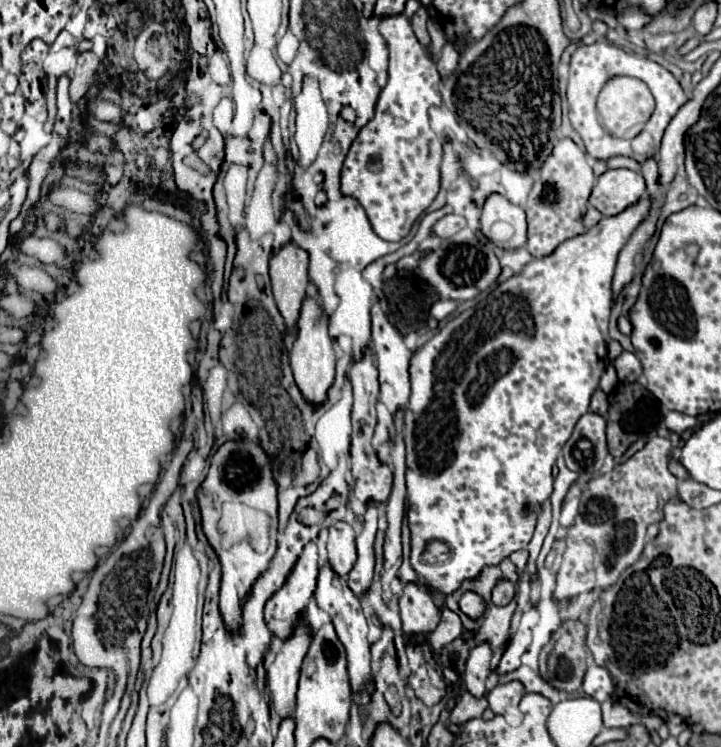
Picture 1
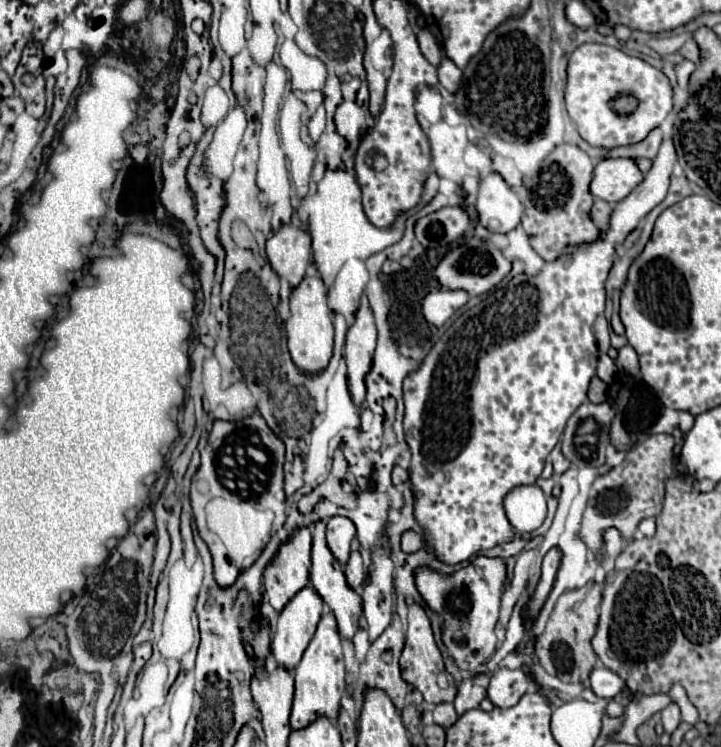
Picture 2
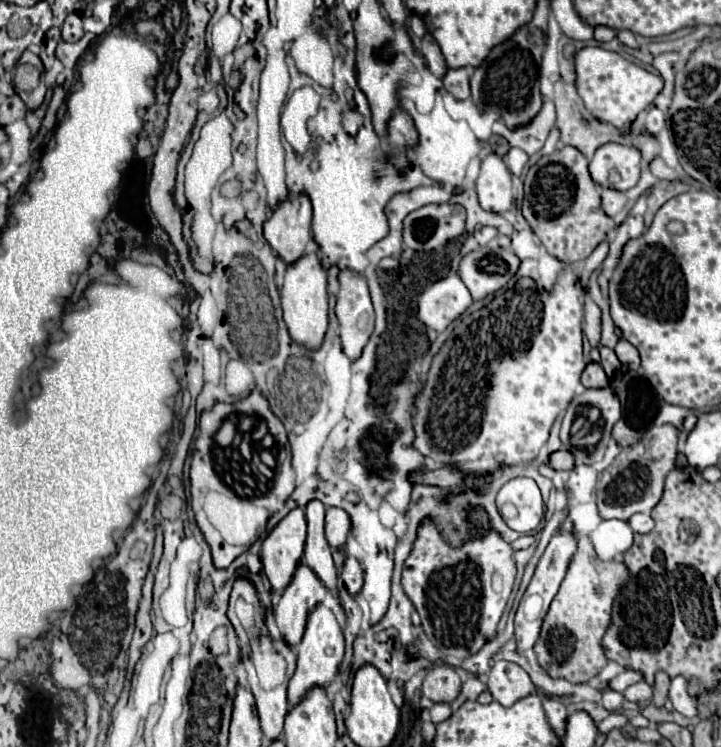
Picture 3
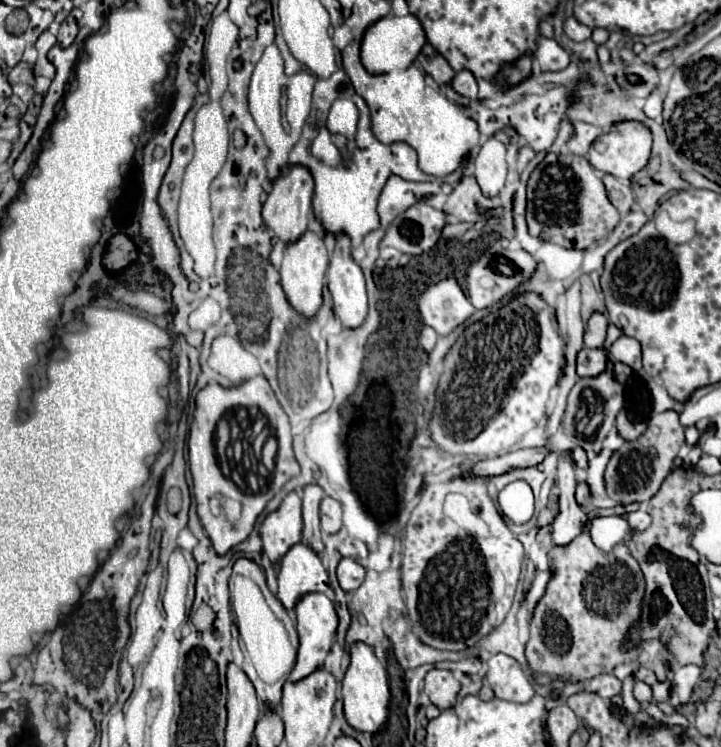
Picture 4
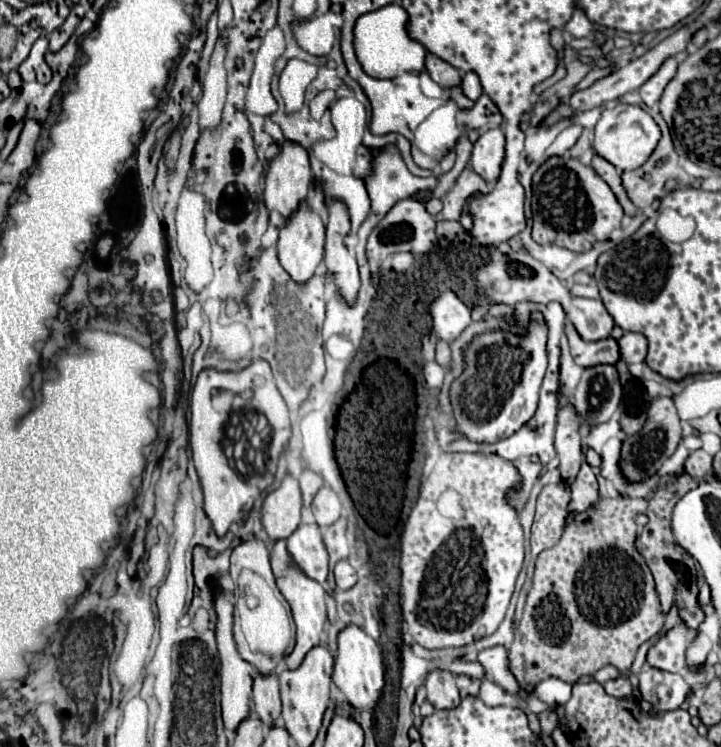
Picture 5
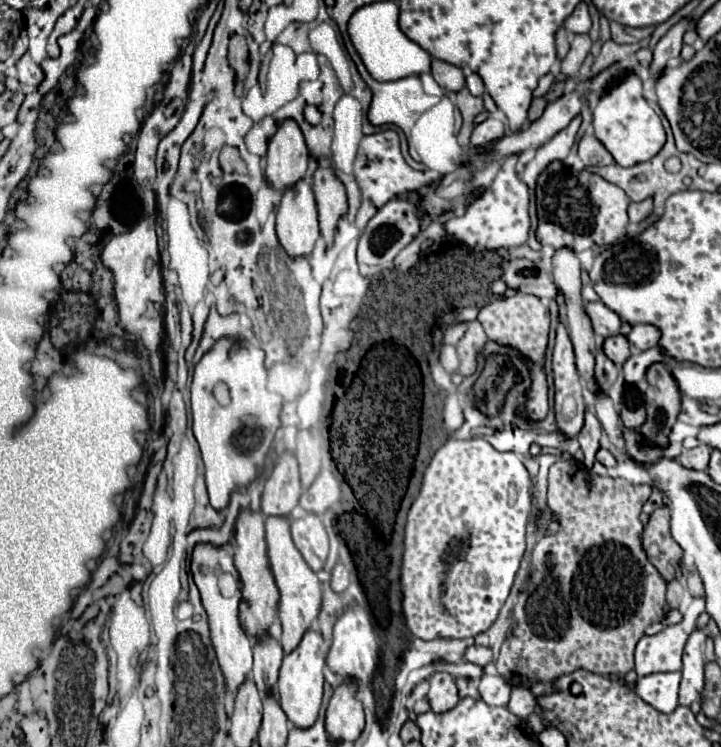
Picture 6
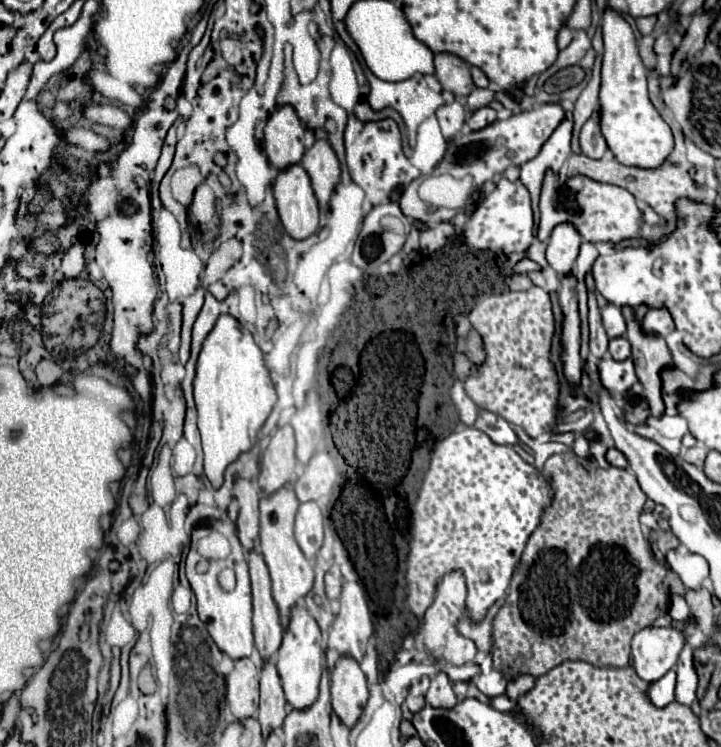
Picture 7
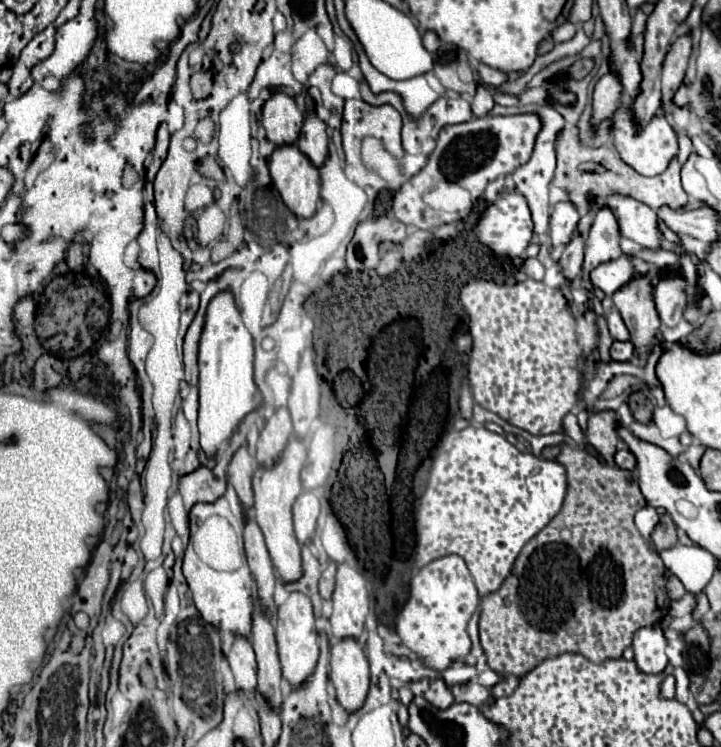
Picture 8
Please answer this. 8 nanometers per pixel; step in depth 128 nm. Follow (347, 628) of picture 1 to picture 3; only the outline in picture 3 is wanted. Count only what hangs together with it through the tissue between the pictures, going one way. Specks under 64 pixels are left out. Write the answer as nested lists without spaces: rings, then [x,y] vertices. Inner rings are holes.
[[[312,500],[306,506],[308,538],[306,538],[302,564],[308,564],[308,568],[316,572],[320,582],[338,598],[338,572],[332,560],[332,550],[324,538],[324,514],[326,508],[318,500]]]

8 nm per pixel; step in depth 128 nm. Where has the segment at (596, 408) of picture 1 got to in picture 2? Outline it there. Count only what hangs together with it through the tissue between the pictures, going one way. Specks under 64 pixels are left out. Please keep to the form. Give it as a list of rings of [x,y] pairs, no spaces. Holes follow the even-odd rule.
[[[594,378],[590,382],[590,390],[588,390],[588,400],[594,404],[602,404],[606,402],[606,384],[600,378]]]

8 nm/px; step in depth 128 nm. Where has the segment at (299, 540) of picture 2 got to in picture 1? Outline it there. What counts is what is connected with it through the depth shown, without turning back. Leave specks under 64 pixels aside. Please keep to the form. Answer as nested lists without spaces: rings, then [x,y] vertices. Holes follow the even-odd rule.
[[[310,542],[310,544],[304,548],[304,552],[300,554],[300,558],[298,558],[298,562],[296,562],[292,574],[288,576],[286,584],[266,602],[264,622],[266,622],[268,630],[270,630],[276,638],[280,638],[282,642],[288,640],[288,638],[294,634],[298,620],[300,620],[300,618],[304,616],[304,612],[308,610],[310,600],[312,600],[312,596],[314,596],[314,592],[316,592],[318,572],[320,572],[320,566],[318,566],[318,550],[316,550],[316,544]]]

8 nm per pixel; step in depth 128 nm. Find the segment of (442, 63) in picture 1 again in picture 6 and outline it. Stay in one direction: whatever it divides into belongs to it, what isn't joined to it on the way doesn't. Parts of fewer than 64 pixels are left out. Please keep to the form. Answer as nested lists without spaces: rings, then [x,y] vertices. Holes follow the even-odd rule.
[[[470,74],[470,76],[466,78],[466,88],[470,90],[472,96],[482,96],[482,94],[484,94],[484,82],[482,82],[480,76],[476,76],[476,74]]]

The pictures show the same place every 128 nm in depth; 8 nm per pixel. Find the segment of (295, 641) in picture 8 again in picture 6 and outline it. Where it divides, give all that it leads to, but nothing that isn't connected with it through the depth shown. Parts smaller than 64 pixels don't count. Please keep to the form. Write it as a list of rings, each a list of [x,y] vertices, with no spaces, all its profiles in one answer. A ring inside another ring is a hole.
[[[308,630],[300,642],[300,646],[284,656],[282,668],[280,668],[280,680],[278,680],[278,698],[280,698],[280,708],[288,716],[288,720],[296,728],[312,728],[316,722],[316,716],[320,712],[322,704],[322,694],[324,694],[324,664],[328,656],[328,646],[324,644],[320,632]]]

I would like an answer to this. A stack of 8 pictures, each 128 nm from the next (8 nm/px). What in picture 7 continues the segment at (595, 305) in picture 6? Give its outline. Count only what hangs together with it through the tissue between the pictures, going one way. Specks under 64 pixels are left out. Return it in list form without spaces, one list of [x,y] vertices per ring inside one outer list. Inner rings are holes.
[[[606,304],[602,308],[602,324],[604,324],[604,330],[610,338],[618,338],[626,332],[626,320],[624,320],[624,314],[618,306],[614,304]]]

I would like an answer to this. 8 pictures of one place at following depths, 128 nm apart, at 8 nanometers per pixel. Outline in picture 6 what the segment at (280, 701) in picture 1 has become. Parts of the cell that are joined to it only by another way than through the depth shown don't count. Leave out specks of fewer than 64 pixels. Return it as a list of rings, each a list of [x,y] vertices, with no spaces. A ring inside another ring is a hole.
[[[308,514],[304,518],[292,520],[290,528],[292,528],[294,546],[302,554],[304,562],[314,572],[320,572],[328,558],[328,536],[326,536],[320,516]]]

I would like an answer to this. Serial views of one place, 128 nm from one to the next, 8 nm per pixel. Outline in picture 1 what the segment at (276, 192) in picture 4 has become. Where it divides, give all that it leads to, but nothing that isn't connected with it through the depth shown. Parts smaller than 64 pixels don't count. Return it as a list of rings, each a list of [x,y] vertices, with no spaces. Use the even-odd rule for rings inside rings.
[[[292,242],[280,248],[270,260],[270,280],[286,330],[296,332],[296,320],[308,286],[308,254]]]

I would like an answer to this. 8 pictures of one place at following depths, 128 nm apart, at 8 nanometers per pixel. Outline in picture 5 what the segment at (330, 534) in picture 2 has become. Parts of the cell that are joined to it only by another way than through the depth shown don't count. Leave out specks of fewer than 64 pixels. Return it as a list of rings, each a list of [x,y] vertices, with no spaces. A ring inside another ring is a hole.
[[[322,488],[312,502],[312,514],[316,518],[316,524],[330,526],[340,518],[340,512],[342,512],[342,504],[338,496],[334,496],[330,488]]]

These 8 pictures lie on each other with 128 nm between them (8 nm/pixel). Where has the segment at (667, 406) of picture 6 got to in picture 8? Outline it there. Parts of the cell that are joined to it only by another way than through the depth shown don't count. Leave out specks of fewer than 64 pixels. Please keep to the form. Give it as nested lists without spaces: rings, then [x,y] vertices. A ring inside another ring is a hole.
[[[648,278],[632,280],[612,296],[612,302],[622,314],[622,320],[630,332],[630,342],[634,344],[636,358],[648,358],[652,344],[660,334],[660,320],[654,308],[652,286]],[[642,346],[646,352],[638,354]]]

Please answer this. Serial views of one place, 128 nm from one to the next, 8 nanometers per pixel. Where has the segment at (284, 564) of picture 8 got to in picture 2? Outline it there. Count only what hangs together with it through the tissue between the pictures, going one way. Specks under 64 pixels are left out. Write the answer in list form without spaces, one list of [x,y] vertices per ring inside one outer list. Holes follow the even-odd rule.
[[[332,612],[322,614],[318,630],[310,640],[294,674],[296,674],[296,692],[294,692],[292,716],[290,716],[292,730],[306,728],[308,724],[312,724],[312,720],[318,720],[320,716],[328,716],[328,720],[336,722],[340,714],[340,698],[346,692],[346,682],[344,682],[346,672],[344,672],[344,656],[342,656],[342,638],[338,634],[336,618],[332,616]]]

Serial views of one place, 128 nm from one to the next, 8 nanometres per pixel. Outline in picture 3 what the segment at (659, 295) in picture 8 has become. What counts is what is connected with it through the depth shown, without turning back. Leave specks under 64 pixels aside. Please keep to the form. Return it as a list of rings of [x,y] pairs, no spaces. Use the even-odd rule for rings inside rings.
[[[620,340],[620,342],[616,344],[614,352],[616,352],[618,360],[620,360],[624,366],[628,366],[628,368],[632,368],[632,370],[638,370],[638,368],[640,368],[640,356],[638,356],[638,350],[636,350],[630,342]]]

